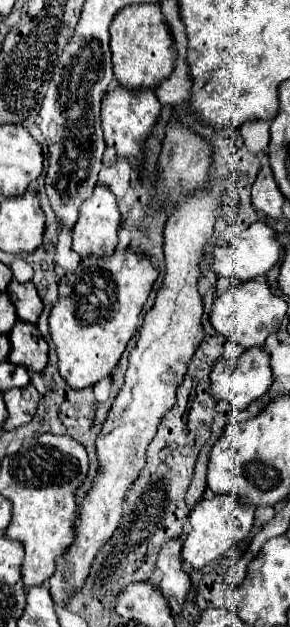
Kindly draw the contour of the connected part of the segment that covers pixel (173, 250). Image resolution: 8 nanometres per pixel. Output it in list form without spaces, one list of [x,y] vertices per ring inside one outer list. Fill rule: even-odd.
[[[212,189],[196,191],[196,195],[180,201],[164,227],[164,257],[166,275],[158,291],[154,307],[144,317],[144,327],[134,351],[130,351],[128,371],[124,385],[116,395],[110,413],[96,437],[98,453],[98,475],[92,487],[80,503],[80,511],[74,521],[76,539],[56,563],[56,573],[48,579],[52,599],[56,603],[66,603],[74,591],[78,591],[90,573],[92,559],[96,551],[112,537],[114,529],[122,517],[122,505],[128,485],[132,485],[146,463],[146,447],[156,435],[160,419],[176,401],[176,389],[184,379],[188,361],[204,337],[202,331],[202,295],[198,293],[200,259],[202,249],[212,235],[216,223],[216,209],[222,205],[222,193],[212,193]]]

